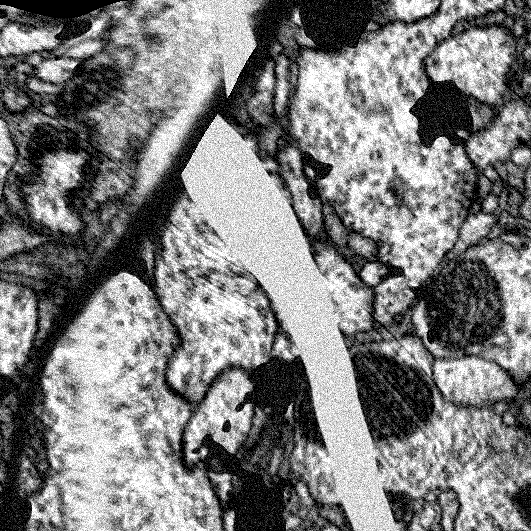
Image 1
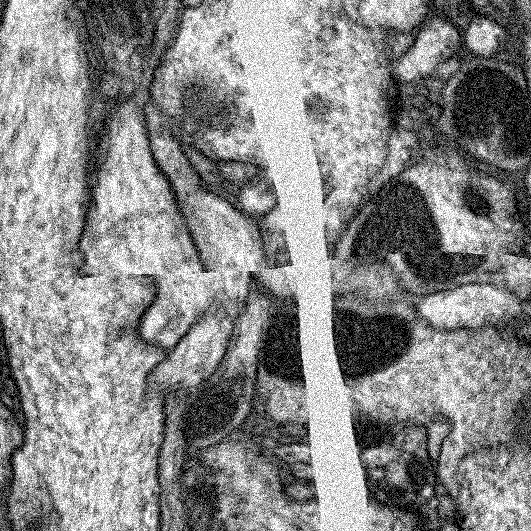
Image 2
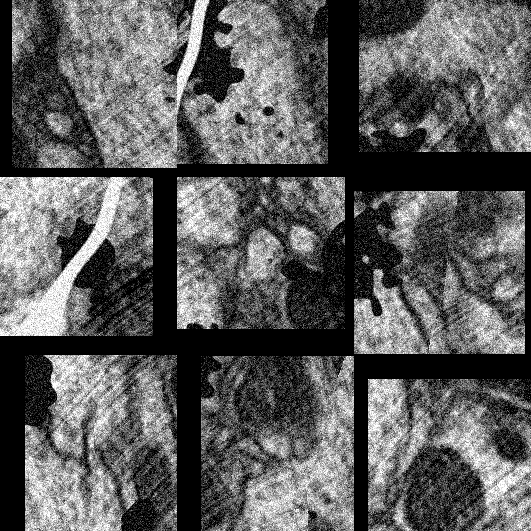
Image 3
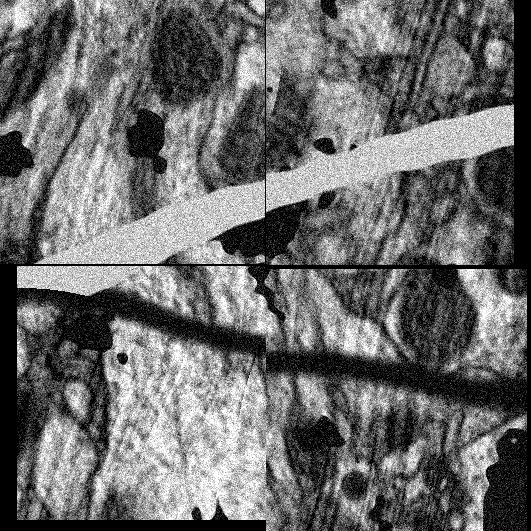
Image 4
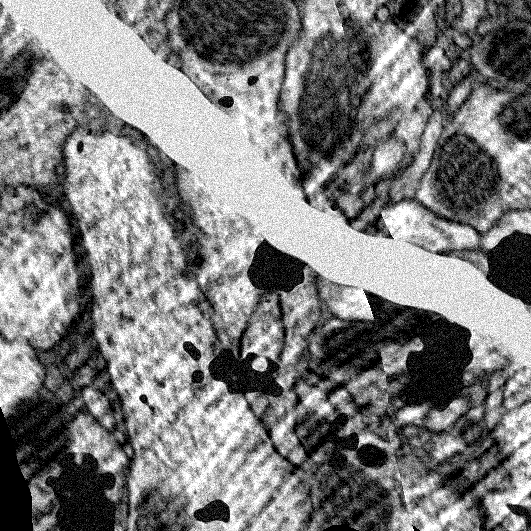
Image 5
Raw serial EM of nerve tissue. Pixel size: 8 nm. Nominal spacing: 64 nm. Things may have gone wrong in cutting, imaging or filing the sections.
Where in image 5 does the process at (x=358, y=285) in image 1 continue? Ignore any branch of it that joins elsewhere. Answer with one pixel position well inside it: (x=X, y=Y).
(x=400, y=223)

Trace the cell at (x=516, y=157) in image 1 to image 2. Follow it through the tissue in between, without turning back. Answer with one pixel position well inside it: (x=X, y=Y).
(x=447, y=70)

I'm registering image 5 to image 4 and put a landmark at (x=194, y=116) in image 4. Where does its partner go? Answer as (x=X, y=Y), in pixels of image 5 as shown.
(x=261, y=71)

